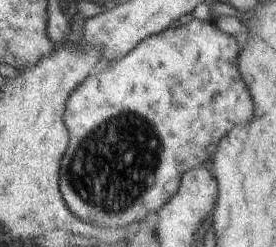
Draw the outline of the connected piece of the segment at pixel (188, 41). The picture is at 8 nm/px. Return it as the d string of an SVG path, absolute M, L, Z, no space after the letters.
M194 19L190 23L181 24L175 29L167 28L164 32L146 37L136 48L119 61L110 66L102 63L97 73L88 77L81 85L78 85L68 97L63 112L63 123L69 134L69 147L67 147L60 163L60 190L71 213L81 221L92 226L125 228L129 224L145 221L149 213L158 211L178 192L181 178L190 170L199 168L207 159L215 153L217 141L227 135L235 125L247 125L253 119L253 103L249 97L249 89L241 81L241 75L237 71L237 57L239 57L241 45L235 37L227 35L220 30L213 19Z

